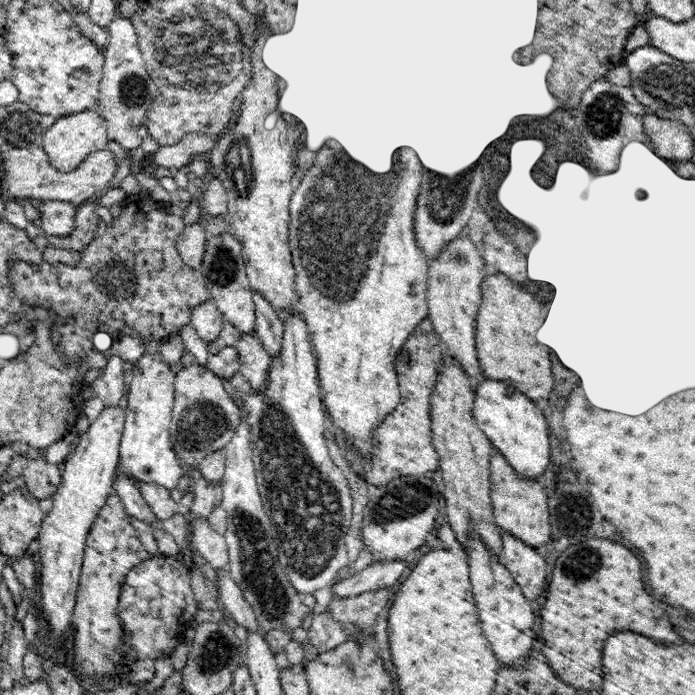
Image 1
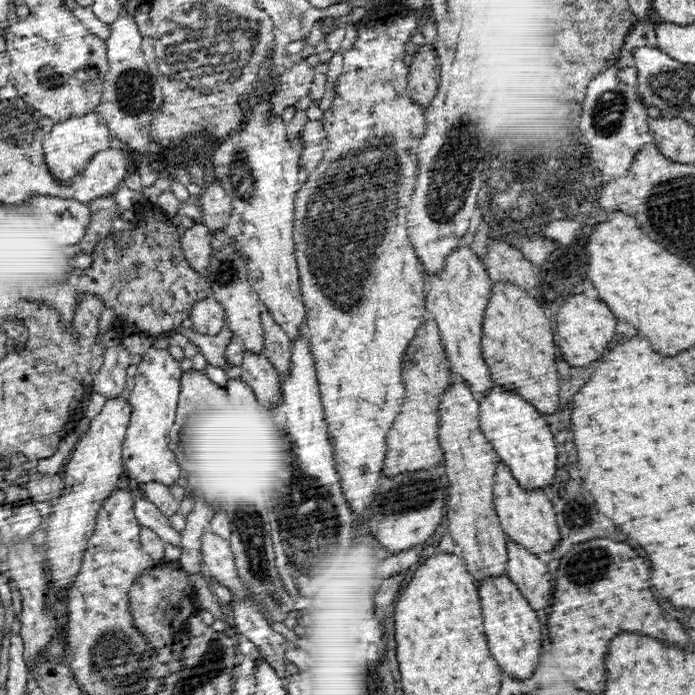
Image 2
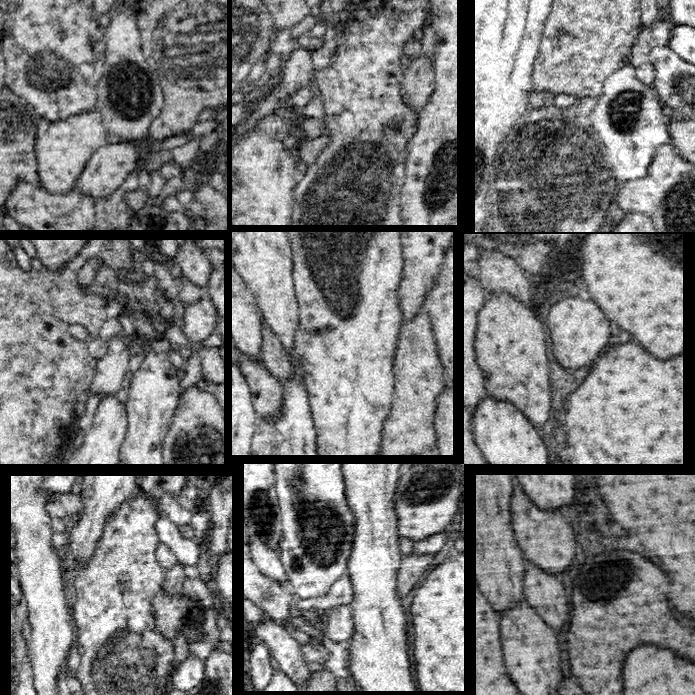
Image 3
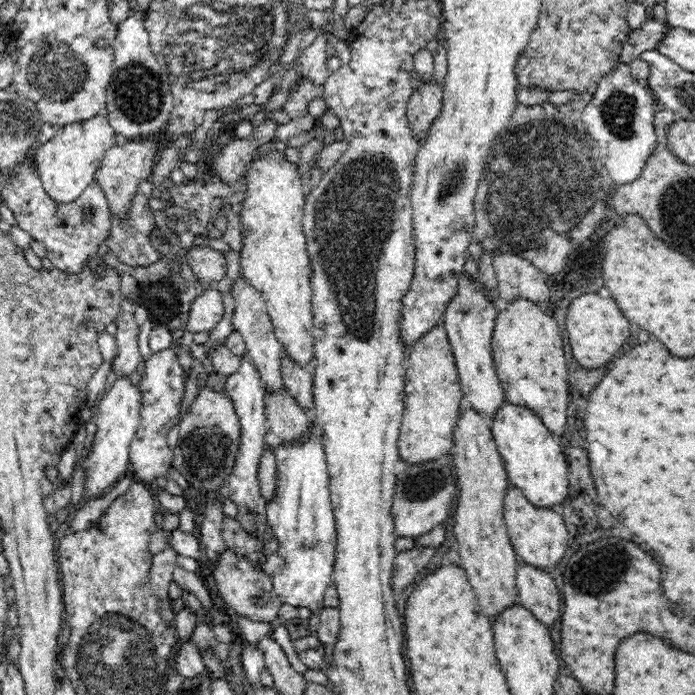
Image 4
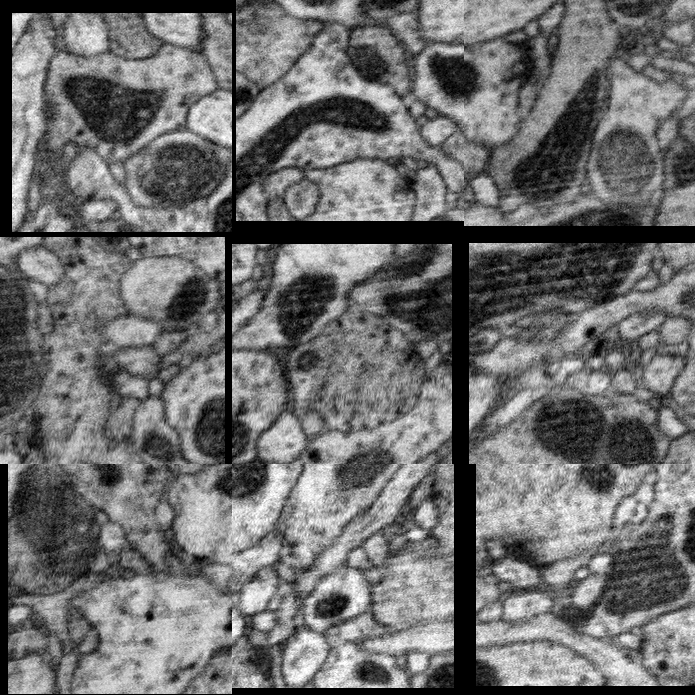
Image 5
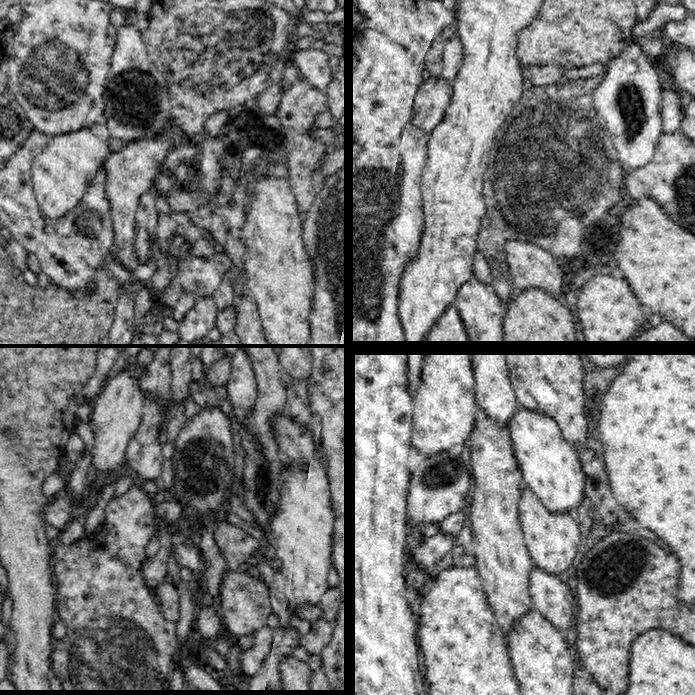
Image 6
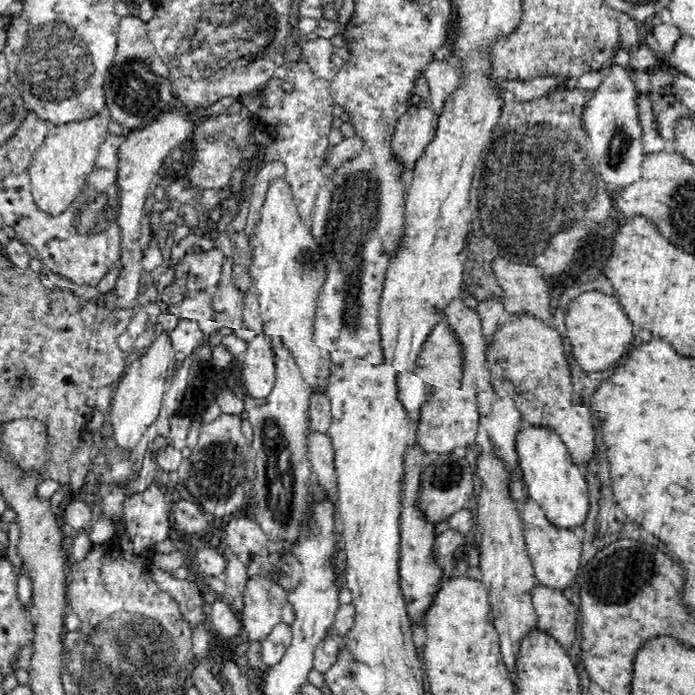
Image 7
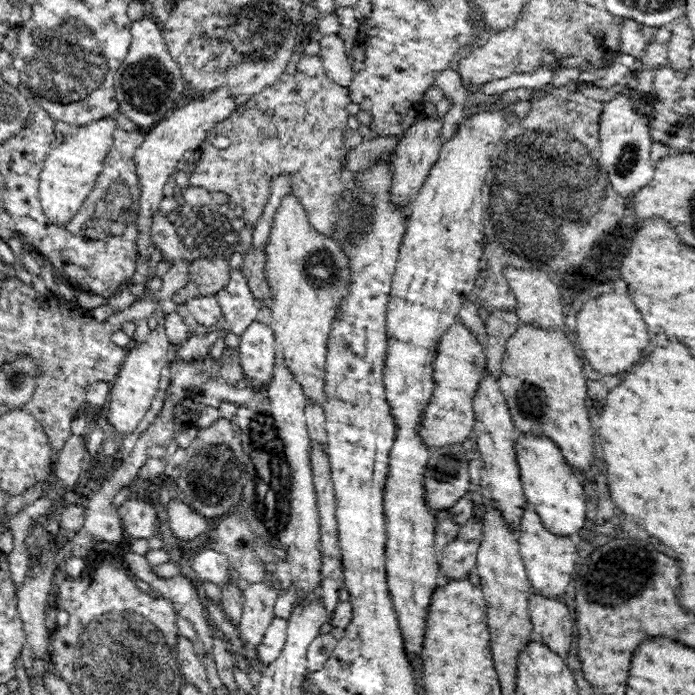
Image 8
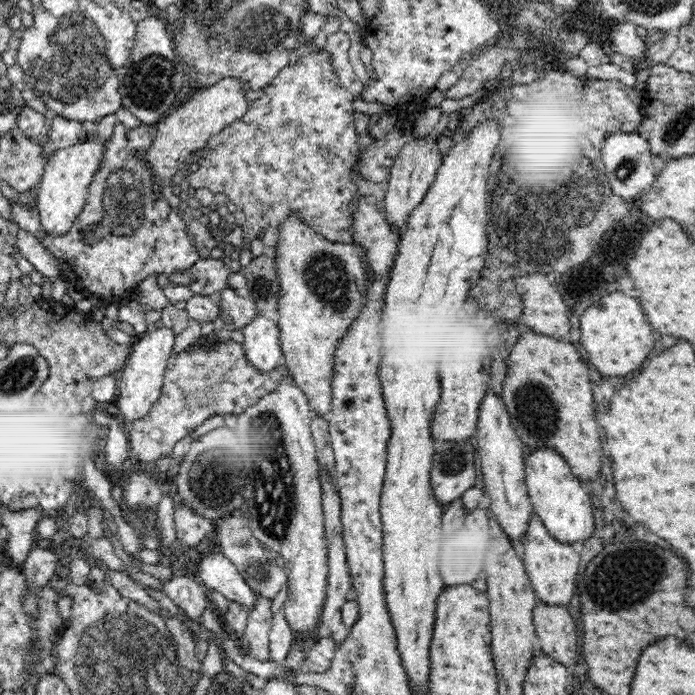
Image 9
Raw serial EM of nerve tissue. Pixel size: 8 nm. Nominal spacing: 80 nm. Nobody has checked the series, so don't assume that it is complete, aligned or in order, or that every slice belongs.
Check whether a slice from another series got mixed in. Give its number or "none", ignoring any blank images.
5

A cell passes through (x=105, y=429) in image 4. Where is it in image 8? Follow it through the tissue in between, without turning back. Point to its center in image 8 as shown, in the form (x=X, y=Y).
(x=131, y=394)

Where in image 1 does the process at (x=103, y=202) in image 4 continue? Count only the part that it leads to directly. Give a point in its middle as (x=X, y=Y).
(x=59, y=219)

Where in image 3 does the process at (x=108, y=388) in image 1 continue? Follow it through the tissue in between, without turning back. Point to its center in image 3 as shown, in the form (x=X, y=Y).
(x=111, y=368)

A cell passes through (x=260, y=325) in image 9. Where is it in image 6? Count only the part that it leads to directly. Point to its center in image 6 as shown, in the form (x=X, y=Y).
(x=242, y=390)

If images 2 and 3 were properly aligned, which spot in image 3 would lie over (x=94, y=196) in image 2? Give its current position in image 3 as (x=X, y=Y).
(x=88, y=193)

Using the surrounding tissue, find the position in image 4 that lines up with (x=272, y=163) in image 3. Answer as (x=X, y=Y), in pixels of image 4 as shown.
(x=279, y=170)

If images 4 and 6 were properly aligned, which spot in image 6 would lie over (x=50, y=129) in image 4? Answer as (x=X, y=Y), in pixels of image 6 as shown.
(x=43, y=137)

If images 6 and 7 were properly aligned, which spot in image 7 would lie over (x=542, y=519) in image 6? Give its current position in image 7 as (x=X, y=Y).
(x=541, y=525)

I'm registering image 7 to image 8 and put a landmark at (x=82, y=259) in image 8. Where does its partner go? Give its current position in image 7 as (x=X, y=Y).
(x=73, y=257)

